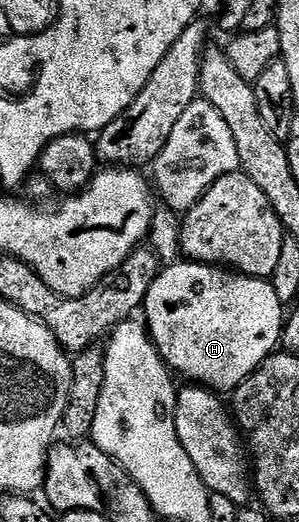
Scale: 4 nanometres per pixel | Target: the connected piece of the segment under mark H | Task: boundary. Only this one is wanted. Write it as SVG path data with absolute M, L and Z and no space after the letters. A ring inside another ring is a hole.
M179 260L164 265L141 307L142 313L147 313L145 325L151 341L168 367L176 375L184 374L188 383L216 392L234 392L266 358L276 353L283 337L283 302L271 284L268 279L251 278L219 264Z

